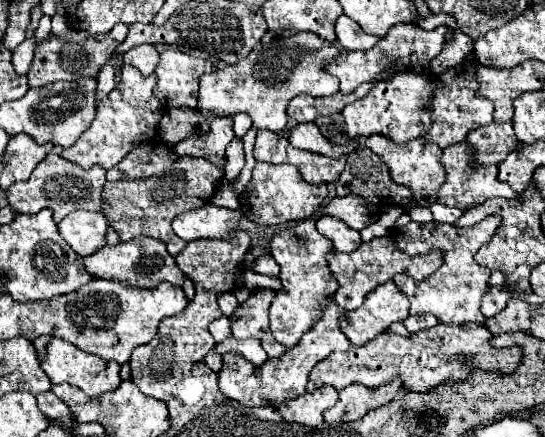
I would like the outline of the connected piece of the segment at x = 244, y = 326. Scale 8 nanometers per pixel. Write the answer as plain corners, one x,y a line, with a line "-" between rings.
254,289
246,303
242,303
230,317
232,321
232,335
238,339
256,337
260,339
268,357
278,357
286,349
272,337
268,327
268,309
270,301
274,301
274,289

